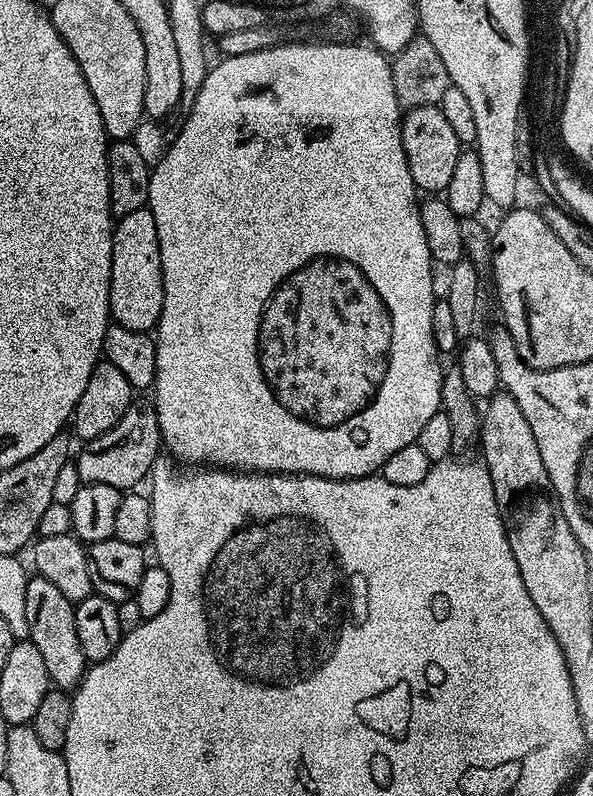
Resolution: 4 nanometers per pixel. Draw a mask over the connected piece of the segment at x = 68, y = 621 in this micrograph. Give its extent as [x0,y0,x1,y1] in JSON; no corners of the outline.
[26,574,86,690]

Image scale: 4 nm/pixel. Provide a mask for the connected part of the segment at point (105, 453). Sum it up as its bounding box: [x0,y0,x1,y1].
[74,399,162,490]

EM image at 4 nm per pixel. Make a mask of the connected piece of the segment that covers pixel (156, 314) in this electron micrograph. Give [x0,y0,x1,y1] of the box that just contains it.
[110,206,162,333]

